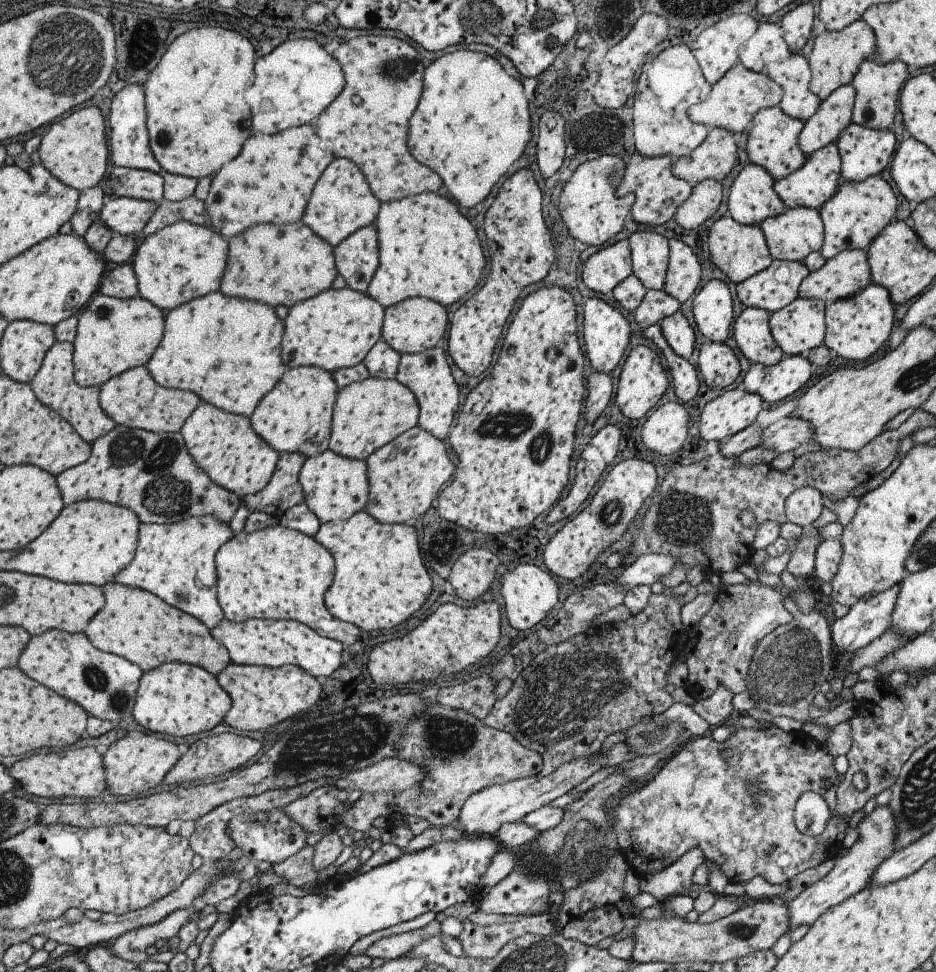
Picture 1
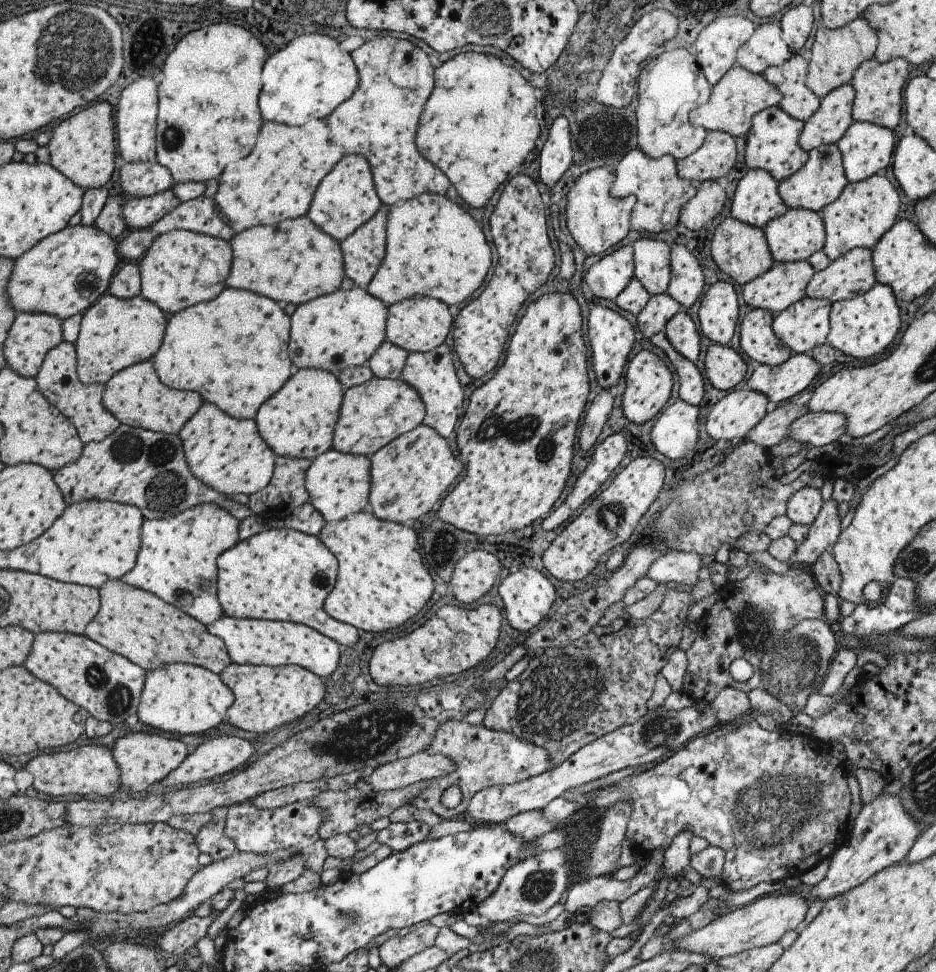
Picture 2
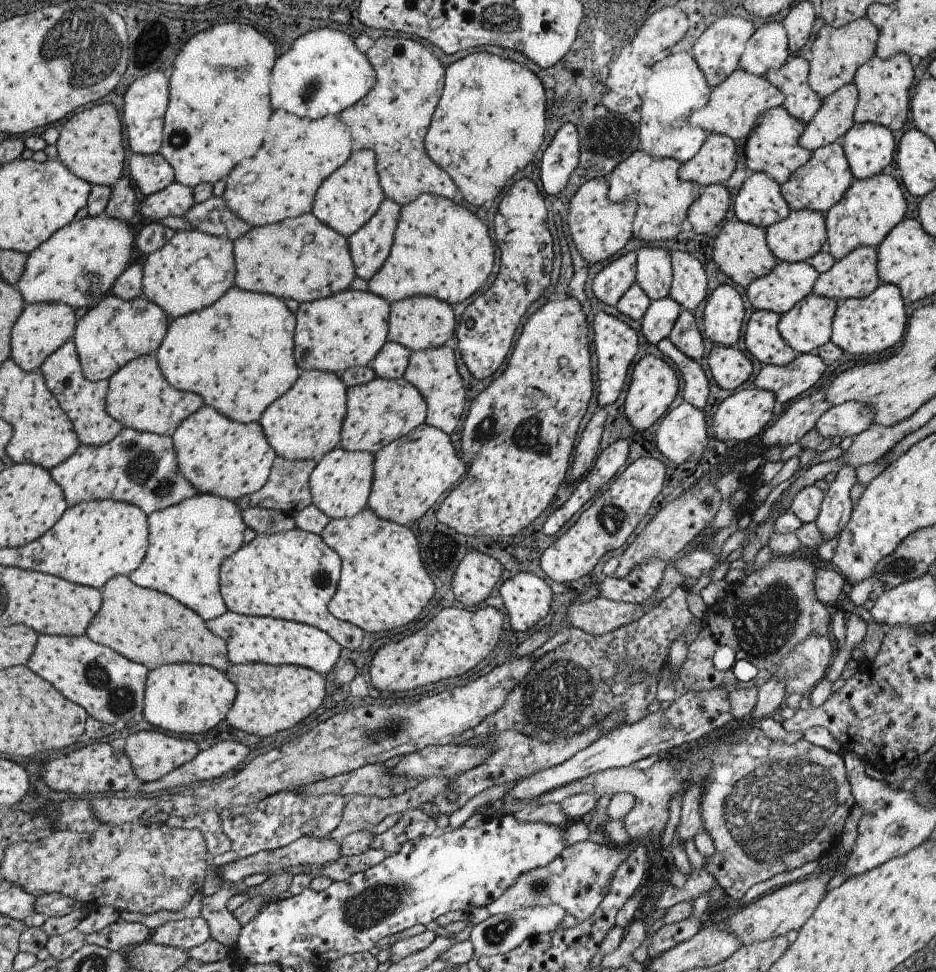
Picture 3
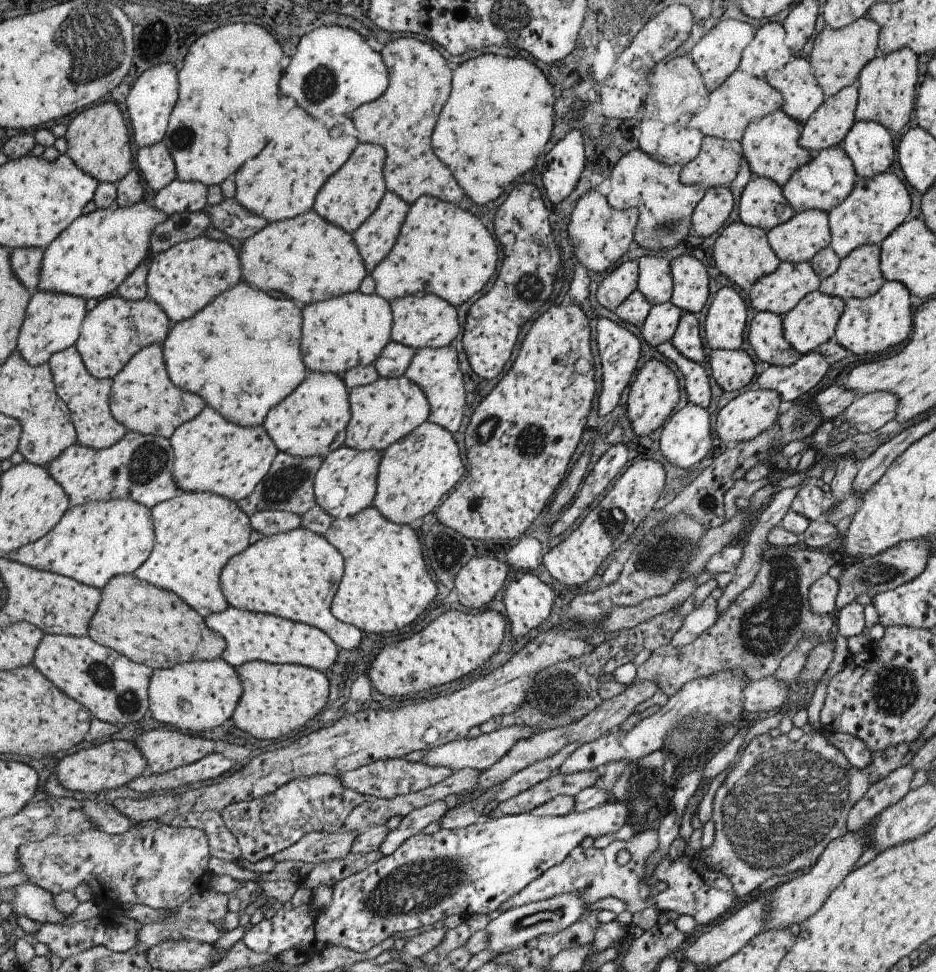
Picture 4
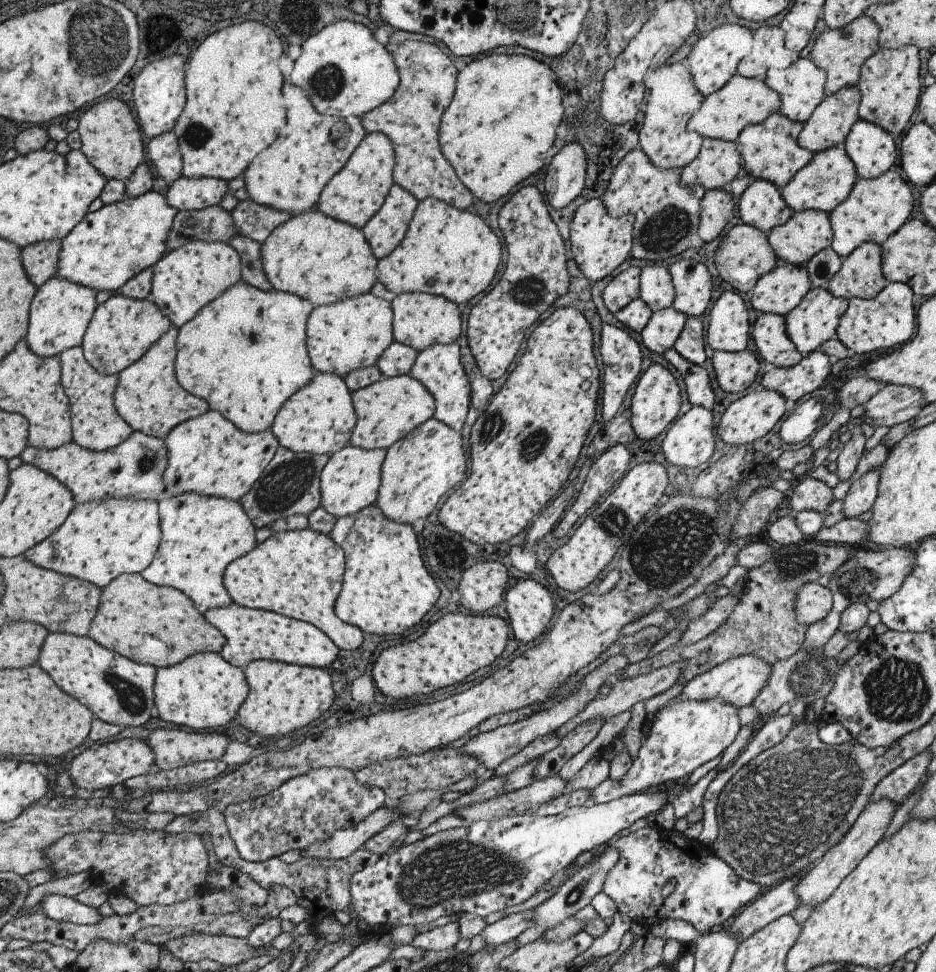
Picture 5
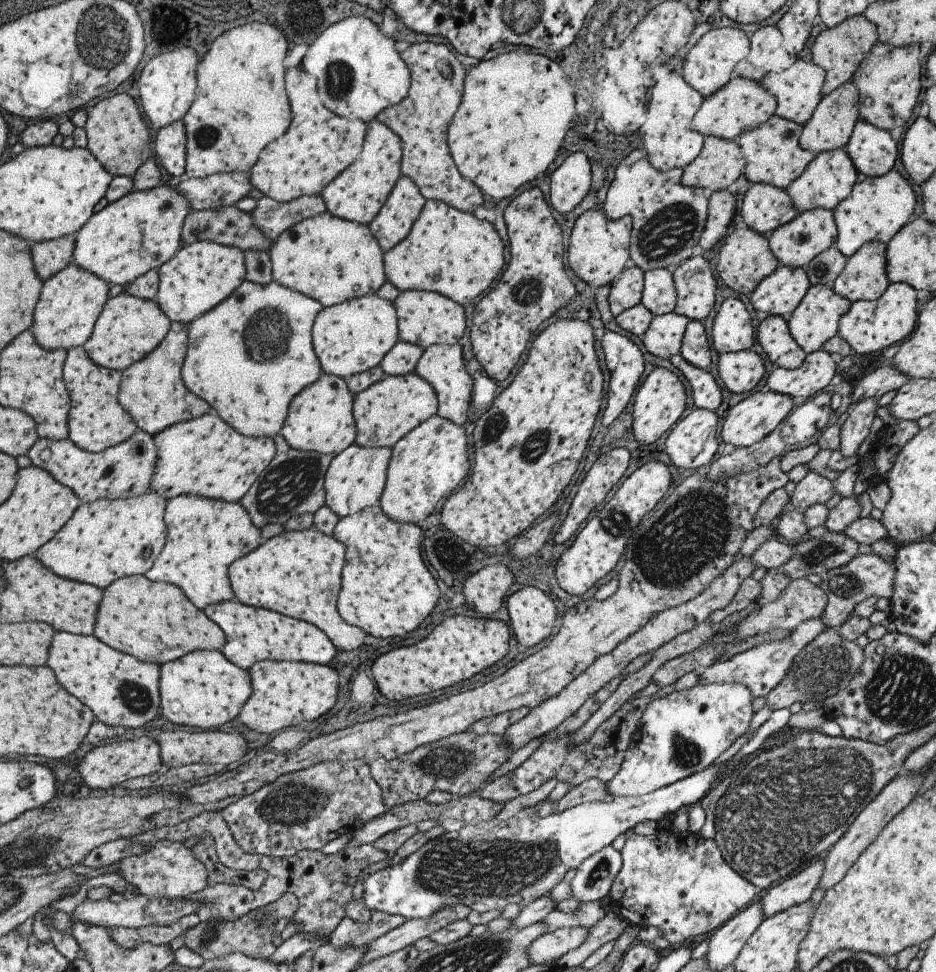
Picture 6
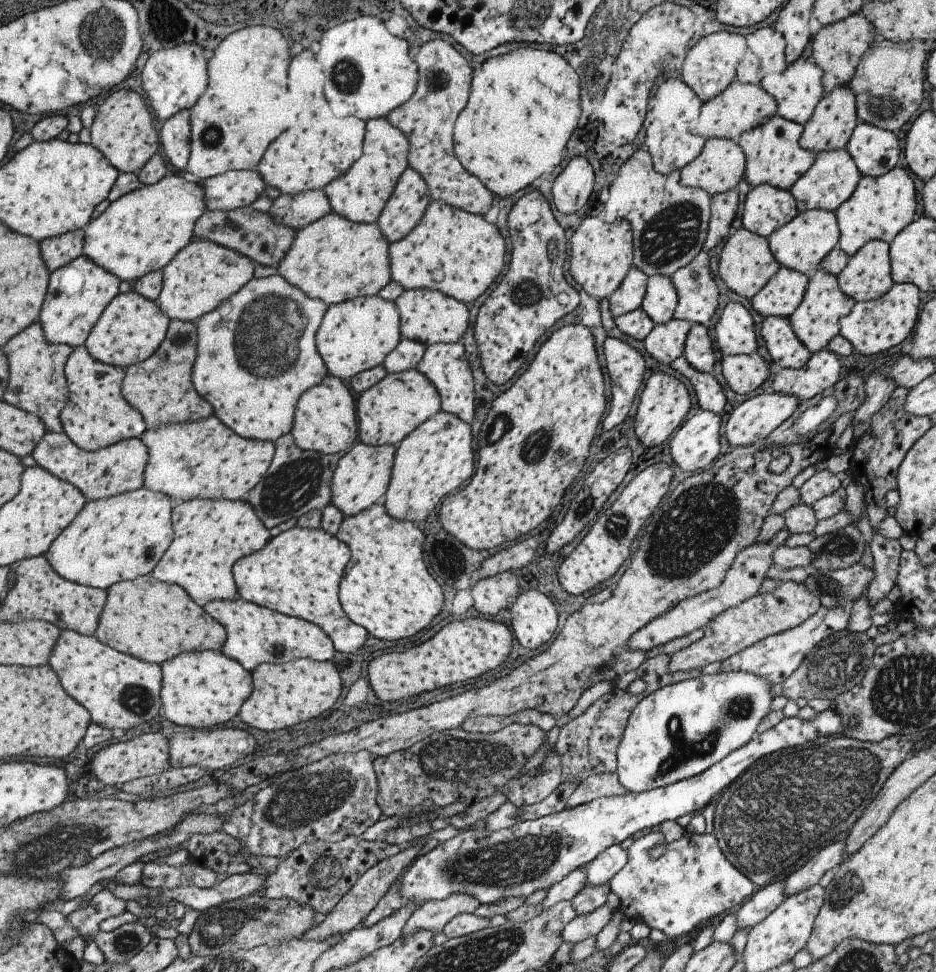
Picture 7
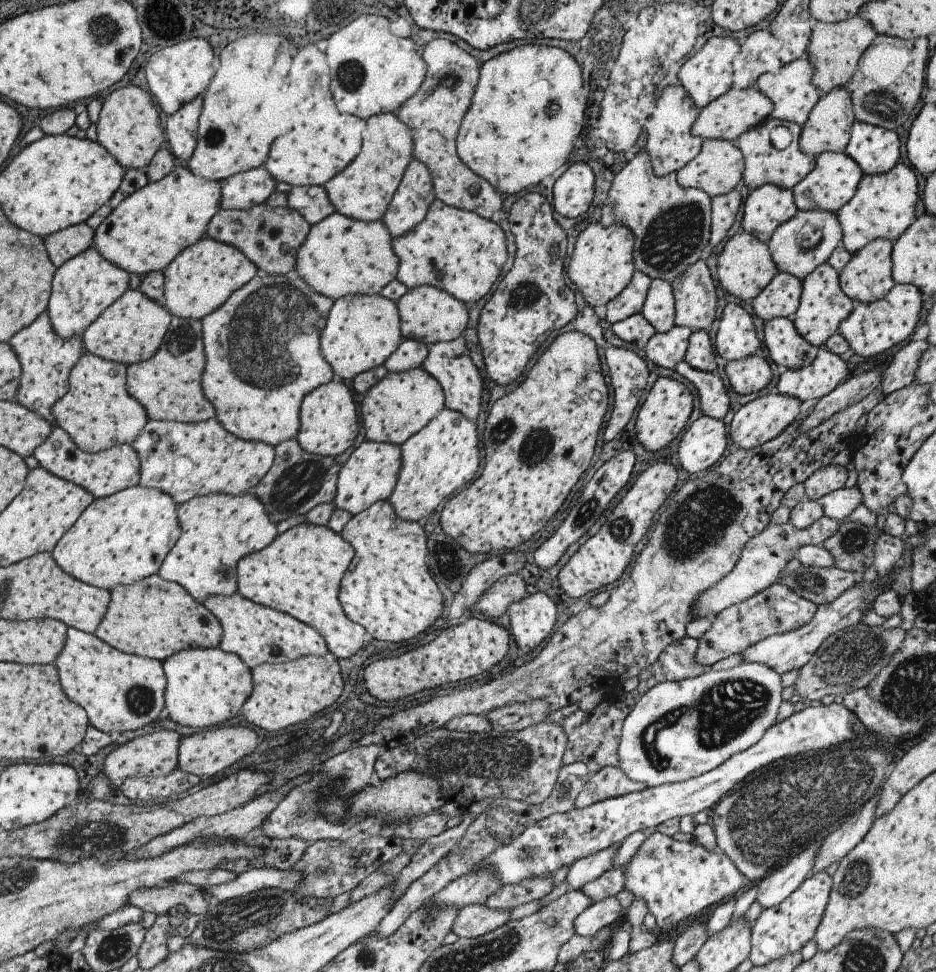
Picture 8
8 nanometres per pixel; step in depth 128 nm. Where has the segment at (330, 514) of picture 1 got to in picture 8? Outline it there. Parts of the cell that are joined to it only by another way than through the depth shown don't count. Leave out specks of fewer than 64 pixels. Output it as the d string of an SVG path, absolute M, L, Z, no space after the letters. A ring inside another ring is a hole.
M364 440L346 460L339 472L333 505L351 515L359 514L376 502L387 500L394 491L400 472L400 446Z

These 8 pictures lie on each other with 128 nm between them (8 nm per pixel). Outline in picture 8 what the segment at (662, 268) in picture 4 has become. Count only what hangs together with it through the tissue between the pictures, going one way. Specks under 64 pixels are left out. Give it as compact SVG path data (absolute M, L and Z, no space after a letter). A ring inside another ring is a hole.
M652 279L641 314L658 333L675 326L675 299L670 282Z

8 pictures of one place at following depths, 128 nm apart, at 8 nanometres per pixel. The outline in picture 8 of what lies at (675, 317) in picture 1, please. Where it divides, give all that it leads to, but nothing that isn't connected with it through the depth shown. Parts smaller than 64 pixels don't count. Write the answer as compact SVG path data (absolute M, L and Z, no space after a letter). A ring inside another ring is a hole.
M704 330L692 332L684 361L694 370L715 373L717 371L715 355L716 350L710 342L708 332Z

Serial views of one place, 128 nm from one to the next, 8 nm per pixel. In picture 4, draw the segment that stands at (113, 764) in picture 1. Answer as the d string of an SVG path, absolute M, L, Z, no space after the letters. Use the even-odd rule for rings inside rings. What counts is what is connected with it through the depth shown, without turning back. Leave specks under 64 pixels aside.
M156 728L143 732L134 744L147 758L148 772L159 775L169 770L195 763L214 753L214 740L184 734L179 730Z

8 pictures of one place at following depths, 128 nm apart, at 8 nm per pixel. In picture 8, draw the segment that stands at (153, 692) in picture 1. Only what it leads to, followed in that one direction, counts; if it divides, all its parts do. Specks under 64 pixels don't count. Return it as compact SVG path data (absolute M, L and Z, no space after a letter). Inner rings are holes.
M219 647L178 652L162 662L162 667L166 676L165 708L172 721L188 728L212 728L232 720L240 715L244 702L253 692L254 684L248 666L236 654L223 652Z

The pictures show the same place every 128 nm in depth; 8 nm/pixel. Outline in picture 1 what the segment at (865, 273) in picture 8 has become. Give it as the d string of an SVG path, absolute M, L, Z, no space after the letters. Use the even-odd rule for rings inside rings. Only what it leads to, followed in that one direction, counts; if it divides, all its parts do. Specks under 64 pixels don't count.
M846 249L834 258L828 259L820 270L812 271L799 286L799 296L805 299L818 299L831 304L840 299L847 299L863 291L870 283L871 270L867 251L864 249Z

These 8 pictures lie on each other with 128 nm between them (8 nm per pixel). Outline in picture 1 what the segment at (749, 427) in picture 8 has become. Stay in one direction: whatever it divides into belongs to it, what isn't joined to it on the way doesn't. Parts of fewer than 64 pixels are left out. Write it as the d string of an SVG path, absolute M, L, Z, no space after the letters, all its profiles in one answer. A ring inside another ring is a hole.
M739 387L724 392L704 406L698 426L700 436L722 443L756 422L762 401L761 396Z

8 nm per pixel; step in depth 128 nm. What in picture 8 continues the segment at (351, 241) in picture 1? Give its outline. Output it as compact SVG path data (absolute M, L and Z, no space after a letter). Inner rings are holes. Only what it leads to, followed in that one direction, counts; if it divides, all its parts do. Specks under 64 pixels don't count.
M413 159L382 218L392 238L400 238L416 229L435 199L428 168L420 160Z

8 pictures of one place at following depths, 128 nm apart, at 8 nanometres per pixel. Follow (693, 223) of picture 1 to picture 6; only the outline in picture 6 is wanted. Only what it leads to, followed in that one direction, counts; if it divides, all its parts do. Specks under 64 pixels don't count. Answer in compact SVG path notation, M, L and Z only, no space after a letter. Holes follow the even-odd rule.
M726 189L710 192L707 219L699 240L699 245L704 250L720 244L720 240L727 236L736 208L735 196Z

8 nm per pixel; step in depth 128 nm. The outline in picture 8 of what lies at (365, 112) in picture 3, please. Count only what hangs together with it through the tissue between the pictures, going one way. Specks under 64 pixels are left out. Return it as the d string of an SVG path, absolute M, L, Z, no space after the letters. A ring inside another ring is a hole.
M432 40L423 46L422 60L426 62L427 74L413 98L408 98L396 116L410 128L413 140L413 159L420 160L430 176L435 198L449 206L474 212L484 219L502 209L501 193L486 180L477 176L460 160L456 138L460 124L471 104L479 78L478 62L450 40Z

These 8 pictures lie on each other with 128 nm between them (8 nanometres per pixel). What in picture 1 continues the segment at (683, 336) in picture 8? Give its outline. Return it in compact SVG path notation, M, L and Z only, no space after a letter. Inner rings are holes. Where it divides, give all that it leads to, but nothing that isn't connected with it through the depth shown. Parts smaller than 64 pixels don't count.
M650 289L646 291L640 306L633 311L636 322L642 328L659 324L664 318L680 311L681 302L670 296L666 291Z

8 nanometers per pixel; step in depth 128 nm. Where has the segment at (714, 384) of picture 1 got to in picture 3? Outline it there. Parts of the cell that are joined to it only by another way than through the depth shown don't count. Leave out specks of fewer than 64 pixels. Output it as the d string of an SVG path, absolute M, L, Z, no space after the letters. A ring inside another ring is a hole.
M714 345L708 356L710 374L720 388L736 390L752 376L752 361L736 347Z

